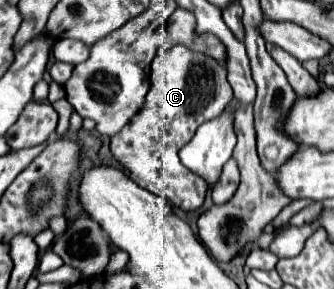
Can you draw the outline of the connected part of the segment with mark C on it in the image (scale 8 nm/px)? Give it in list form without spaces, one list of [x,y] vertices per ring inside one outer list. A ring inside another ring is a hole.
[[[171,46],[167,50],[159,48],[150,71],[150,88],[143,110],[111,138],[111,153],[141,188],[167,198],[181,210],[197,210],[209,186],[199,174],[181,164],[177,152],[193,138],[195,130],[207,122],[207,118],[215,118],[233,98],[227,70],[203,52],[195,52],[187,46]]]

